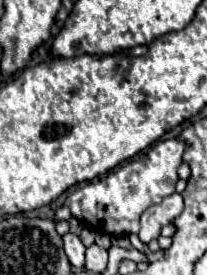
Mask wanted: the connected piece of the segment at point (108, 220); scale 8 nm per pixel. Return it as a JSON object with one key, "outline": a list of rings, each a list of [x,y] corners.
{"outline":[[[167,139],[151,145],[151,149],[139,153],[137,157],[129,159],[127,163],[119,165],[117,169],[89,181],[75,189],[67,199],[65,205],[73,211],[77,211],[79,221],[83,221],[87,227],[95,231],[103,231],[109,235],[129,235],[139,233],[139,217],[141,213],[159,203],[165,195],[171,195],[175,191],[177,183],[177,167],[181,165],[181,157],[185,151],[185,143],[177,139]]]}

